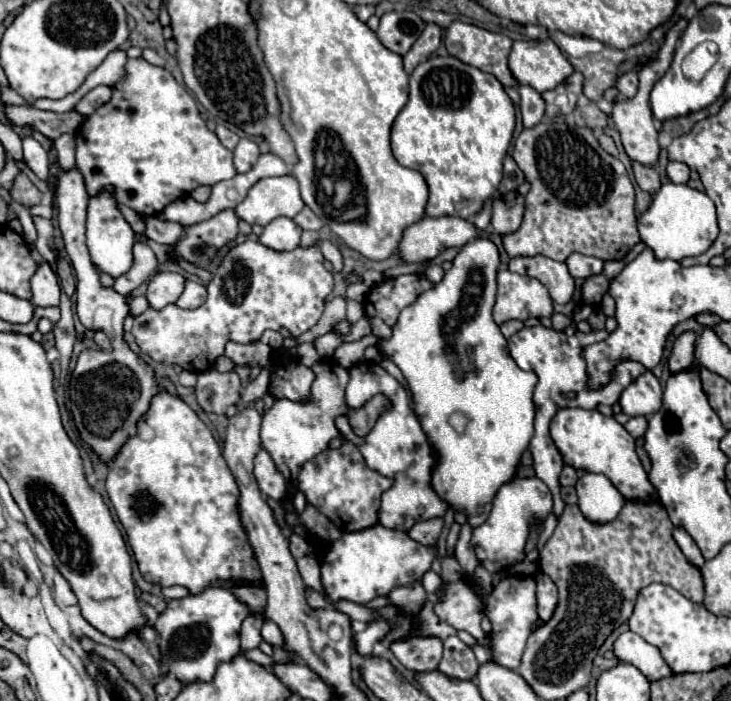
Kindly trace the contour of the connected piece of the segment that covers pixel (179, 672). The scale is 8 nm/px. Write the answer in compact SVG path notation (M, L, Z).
M209 587L197 595L189 595L183 599L169 601L167 609L159 615L155 629L159 633L159 647L161 647L161 661L167 665L171 673L177 675L183 683L193 681L211 681L217 669L219 661L229 661L231 657L239 655L239 629L241 623L251 615L251 609L247 603L239 601L237 595L225 587Z

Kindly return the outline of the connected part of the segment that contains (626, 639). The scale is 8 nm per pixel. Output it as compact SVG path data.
M633 631L621 633L613 645L613 651L617 659L625 663L633 663L649 681L657 681L659 677L671 675L671 669L663 661L659 649L649 645L641 635Z

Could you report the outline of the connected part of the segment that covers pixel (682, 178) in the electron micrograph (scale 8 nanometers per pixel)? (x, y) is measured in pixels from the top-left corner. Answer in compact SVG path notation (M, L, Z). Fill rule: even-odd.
M671 161L671 163L667 165L667 177L669 177L669 181L673 181L673 183L687 183L687 181L689 181L689 167L683 165L683 163Z

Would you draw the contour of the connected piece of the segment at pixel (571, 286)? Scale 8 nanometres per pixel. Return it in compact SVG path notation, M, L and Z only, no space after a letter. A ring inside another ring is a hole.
M515 257L509 261L509 271L539 279L555 303L569 303L575 293L575 279L569 275L565 263L549 257Z

